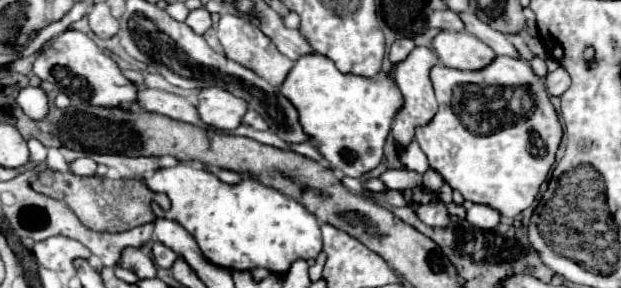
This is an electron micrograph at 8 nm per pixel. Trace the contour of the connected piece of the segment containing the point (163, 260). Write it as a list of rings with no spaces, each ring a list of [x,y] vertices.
[[[152,242],[152,256],[154,256],[154,262],[160,266],[160,268],[170,268],[172,262],[176,260],[176,254],[164,246],[162,242]]]

